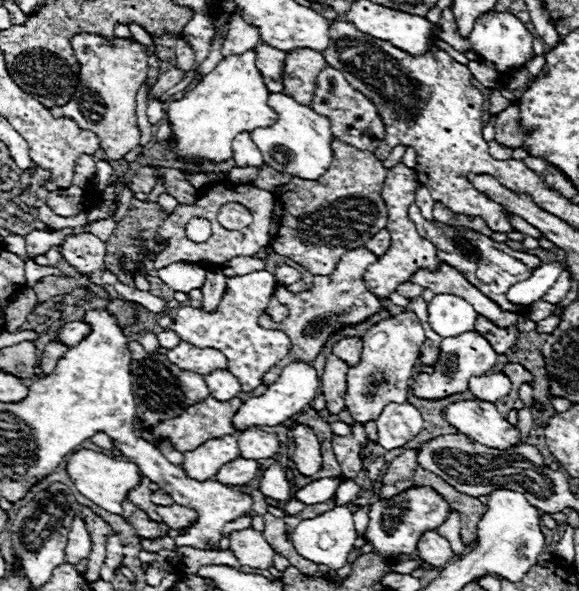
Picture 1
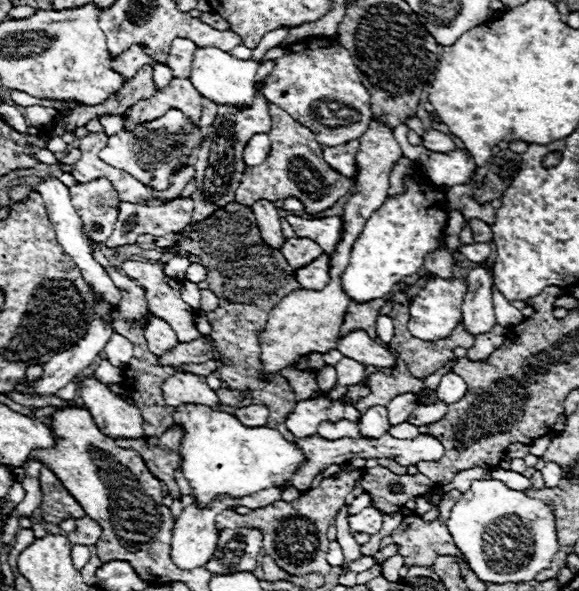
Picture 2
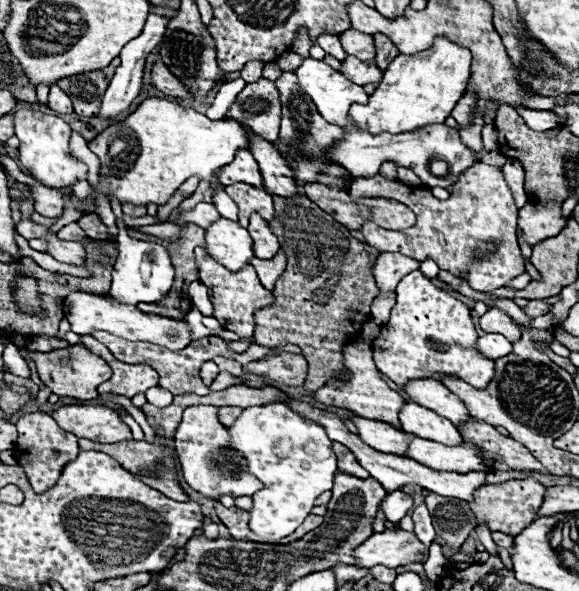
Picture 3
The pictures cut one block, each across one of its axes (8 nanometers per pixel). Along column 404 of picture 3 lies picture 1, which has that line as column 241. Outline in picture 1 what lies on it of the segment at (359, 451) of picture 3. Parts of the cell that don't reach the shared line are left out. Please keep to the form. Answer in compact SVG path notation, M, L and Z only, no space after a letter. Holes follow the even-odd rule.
M236 458L228 464L224 464L218 474L214 476L216 482L224 484L224 486L244 486L250 480L254 480L260 472L260 466L256 460L248 460L248 458Z

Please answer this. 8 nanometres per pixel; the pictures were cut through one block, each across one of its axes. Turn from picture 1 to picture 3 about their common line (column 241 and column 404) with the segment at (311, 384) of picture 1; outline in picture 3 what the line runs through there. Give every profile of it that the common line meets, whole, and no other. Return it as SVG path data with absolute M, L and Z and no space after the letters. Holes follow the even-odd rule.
M408 400L408 404L402 408L400 422L402 422L404 432L426 438L426 440L440 442L444 446L456 446L462 442L458 428L452 422L448 422L448 418L442 418L436 412L412 400Z

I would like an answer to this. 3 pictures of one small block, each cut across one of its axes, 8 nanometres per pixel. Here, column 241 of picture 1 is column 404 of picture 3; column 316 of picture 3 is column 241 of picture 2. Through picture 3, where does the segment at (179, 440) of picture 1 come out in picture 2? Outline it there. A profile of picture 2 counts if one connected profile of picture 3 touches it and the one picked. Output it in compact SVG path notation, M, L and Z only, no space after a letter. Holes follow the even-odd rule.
M220 388L216 394L218 394L220 402L226 404L226 406L236 406L238 402L242 402L248 396L248 392L242 392L242 390L228 390L228 392L224 392L224 388Z

